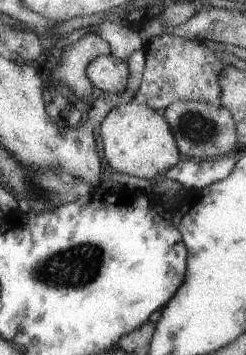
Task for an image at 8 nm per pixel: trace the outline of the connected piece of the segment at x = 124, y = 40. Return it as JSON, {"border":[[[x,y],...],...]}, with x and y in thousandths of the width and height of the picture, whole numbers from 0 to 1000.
{"border":[[[516,62],[423,65],[374,85],[402,93],[451,132],[451,149],[476,163],[516,172],[549,144],[593,132],[573,99],[553,85],[528,85],[512,76]]]}

